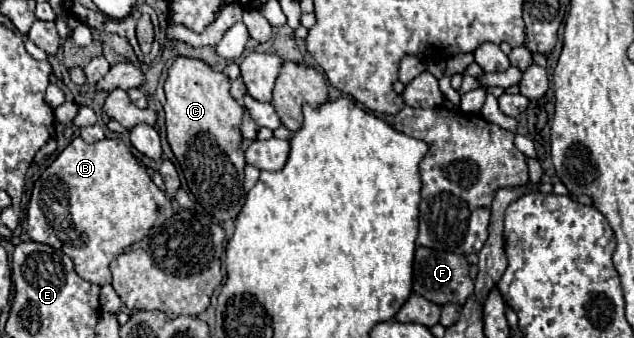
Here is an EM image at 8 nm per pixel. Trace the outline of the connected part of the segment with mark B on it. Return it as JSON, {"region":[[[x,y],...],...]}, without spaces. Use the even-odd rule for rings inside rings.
{"region":[[[75,137],[35,181],[31,203],[27,209],[25,231],[33,241],[61,249],[65,255],[73,259],[79,277],[103,287],[111,283],[109,263],[121,251],[129,249],[133,243],[143,239],[143,235],[147,235],[151,227],[161,225],[171,215],[173,215],[171,199],[165,195],[165,191],[161,191],[153,183],[143,163],[133,155],[133,151],[121,139],[105,137],[89,145],[81,137]]]}

